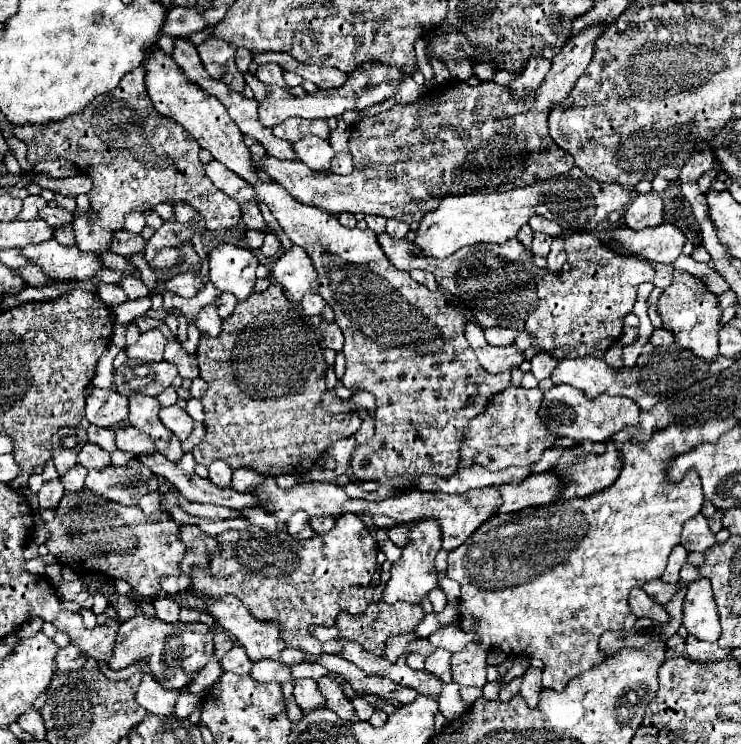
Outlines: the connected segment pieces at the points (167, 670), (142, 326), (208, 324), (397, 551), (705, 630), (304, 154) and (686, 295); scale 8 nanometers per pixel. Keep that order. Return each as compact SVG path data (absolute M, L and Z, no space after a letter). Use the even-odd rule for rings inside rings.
M132 617L124 621L116 635L114 655L108 661L112 671L126 669L128 665L142 659L150 667L150 675L164 687L178 691L186 687L200 669L210 661L214 653L214 631L204 623L164 623L160 619L150 617Z
M140 317L140 323L138 323L138 329L140 329L140 333L144 333L144 331L148 331L148 327L160 327L160 331L170 339L172 337L172 331L166 327L166 323L164 321L154 321L154 319L144 319L144 317Z
M206 305L206 307L200 311L200 315L198 315L198 319L196 319L196 325L198 325L198 329L200 329L202 333L218 335L218 333L220 333L220 327L222 327L222 319L220 319L216 307L214 307L214 305Z
M386 539L386 541L380 541L378 545L380 545L380 549L384 551L384 555L388 557L388 561L390 561L390 563L394 563L394 561L402 555L402 549L400 549L400 547L396 547L396 545L394 545L392 541L388 541L388 539Z
M708 579L690 583L684 601L684 625L700 641L718 641L720 617Z
M308 135L300 141L296 141L292 145L292 149L294 149L296 157L314 171L328 171L330 161L336 155L336 151L332 149L332 145L326 139L320 139L314 135Z
M676 271L674 283L664 289L658 301L658 311L664 319L664 327L674 331L678 347L692 351L706 363L712 363L718 357L718 329L720 329L722 309L716 303L716 295L712 295L702 281L684 271Z

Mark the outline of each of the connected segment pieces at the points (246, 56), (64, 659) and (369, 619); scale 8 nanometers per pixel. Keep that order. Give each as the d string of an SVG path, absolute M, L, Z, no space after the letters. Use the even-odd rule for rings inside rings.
M240 47L240 49L236 51L236 65L238 65L238 69L240 69L242 73L246 73L250 63L252 63L252 53L250 53L246 47Z
M72 645L62 647L56 653L56 671L54 671L54 675L66 673L66 671L78 671L78 669L82 669L84 661L86 661L84 655L80 655L80 651L76 651L76 647L72 647Z
M374 601L368 605L364 615L348 615L348 613L340 613L336 619L336 627L338 627L338 639L344 641L354 641L360 643L366 651L374 653L376 657L384 657L384 645L388 641L388 637L392 635L400 635L400 633L408 633L414 631L420 621L424 619L424 609L418 603L394 603L394 605L386 605L382 601Z

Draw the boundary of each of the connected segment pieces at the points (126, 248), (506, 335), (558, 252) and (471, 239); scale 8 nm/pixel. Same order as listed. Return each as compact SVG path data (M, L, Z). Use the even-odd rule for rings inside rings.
M120 231L120 235L116 235L116 239L112 241L112 251L124 257L130 257L134 253L144 253L144 245L146 241L142 239L142 235L138 233L130 233L130 231Z
M494 327L494 329L484 329L484 337L488 345L510 345L518 333L510 331L506 327Z
M556 237L552 241L552 249L548 253L548 271L550 273L558 273L562 269L562 263L566 261L566 251L564 251L564 241L560 237Z
M574 167L568 175L560 179L540 181L530 187L510 189L506 193L490 195L458 195L444 197L440 207L432 213L426 213L418 223L416 231L416 251L428 257L446 259L466 245L476 243L504 243L518 235L520 227L528 223L532 215L544 215L566 231L592 233L612 211L624 209L630 203L630 193L620 183L598 183L596 179L584 175L582 169Z

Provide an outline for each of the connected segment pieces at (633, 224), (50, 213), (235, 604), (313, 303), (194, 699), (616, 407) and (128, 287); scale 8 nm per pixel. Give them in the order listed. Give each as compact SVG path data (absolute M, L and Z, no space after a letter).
M658 193L638 195L626 209L626 225L630 229L648 229L664 223L664 201Z
M44 207L38 217L44 219L50 227L58 227L58 225L68 225L74 215L70 215L68 211L64 211L60 207Z
M222 595L222 597L210 597L206 599L206 609L208 613L214 617L214 621L228 631L230 637L234 637L240 645L244 645L248 657L252 661L262 661L262 659L280 659L280 651L286 647L284 641L278 637L280 629L274 623L260 623L246 607L244 603L240 603L240 599L232 597L232 595Z
M308 293L308 295L304 295L304 299L302 299L302 311L304 311L308 317L322 313L324 305L326 305L326 301L324 301L318 293Z
M184 693L191 695L180 695L175 705L174 714L179 718L187 718L196 708L201 700L198 696L192 693Z
M556 385L544 393L540 415L544 415L548 429L554 431L558 437L570 437L574 441L590 439L594 443L604 443L624 427L638 425L640 407L628 397L612 397L612 395L600 395L598 399L590 401L586 399L586 395L582 395L582 391L570 385Z
M128 277L128 279L126 279L124 283L120 283L120 285L124 287L124 291L128 293L130 299L138 299L138 297L148 295L148 287L146 287L144 281L138 279L138 277Z

